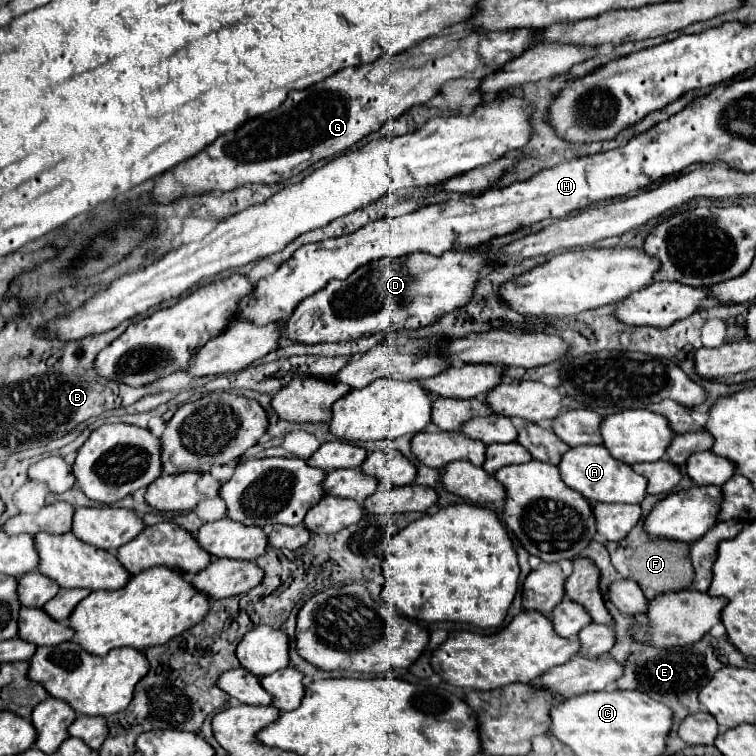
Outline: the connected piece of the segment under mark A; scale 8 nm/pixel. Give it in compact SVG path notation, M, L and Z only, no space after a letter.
M574 446L562 454L560 478L572 490L578 490L588 502L624 502L640 504L646 496L646 478L636 474L628 464L614 460L604 446Z

